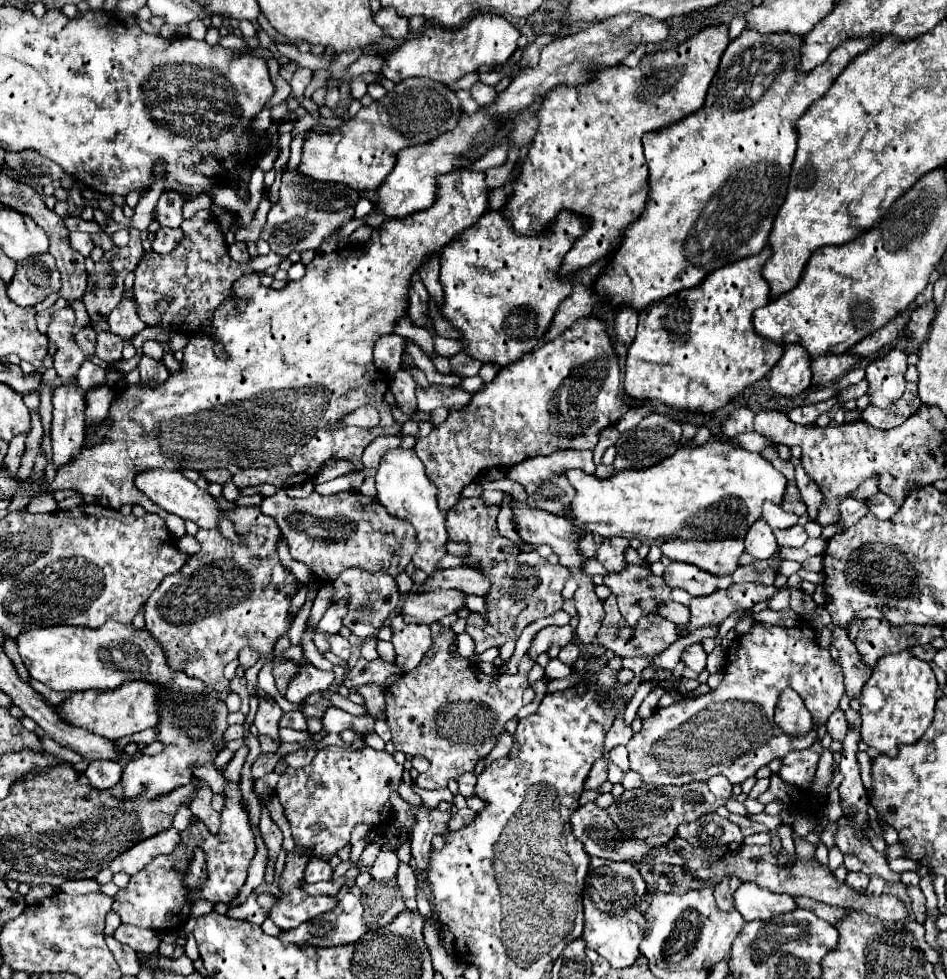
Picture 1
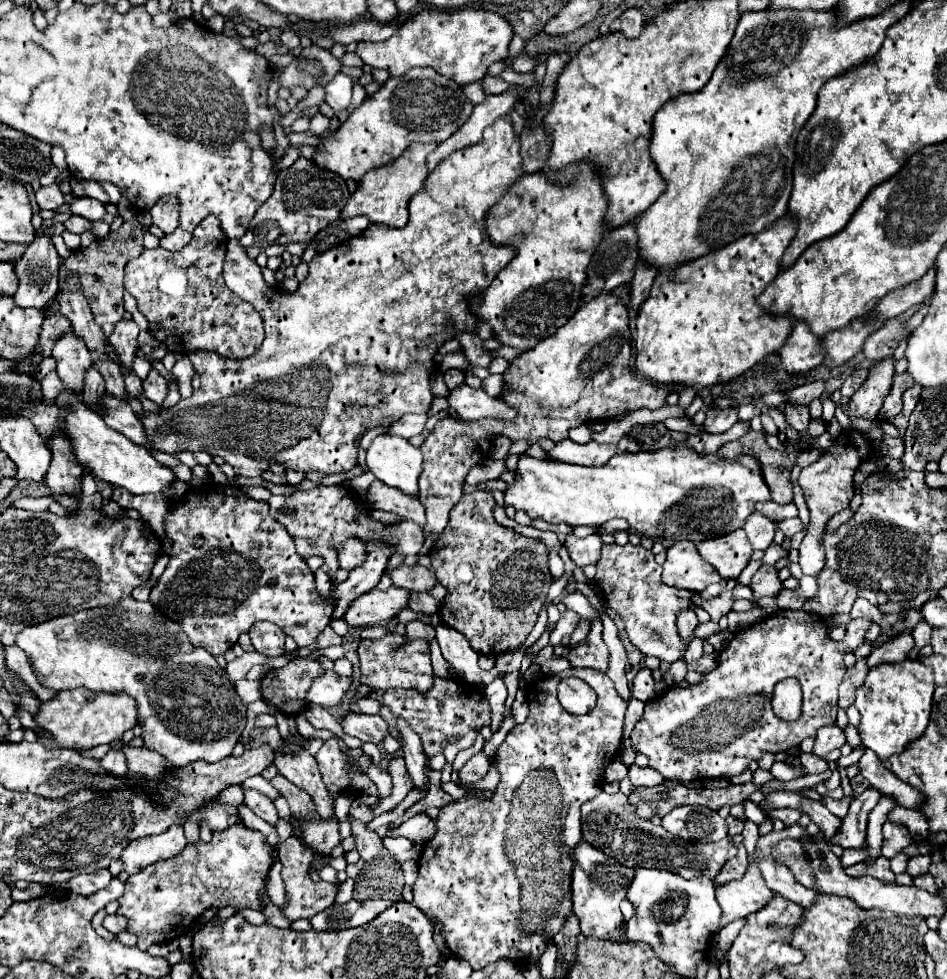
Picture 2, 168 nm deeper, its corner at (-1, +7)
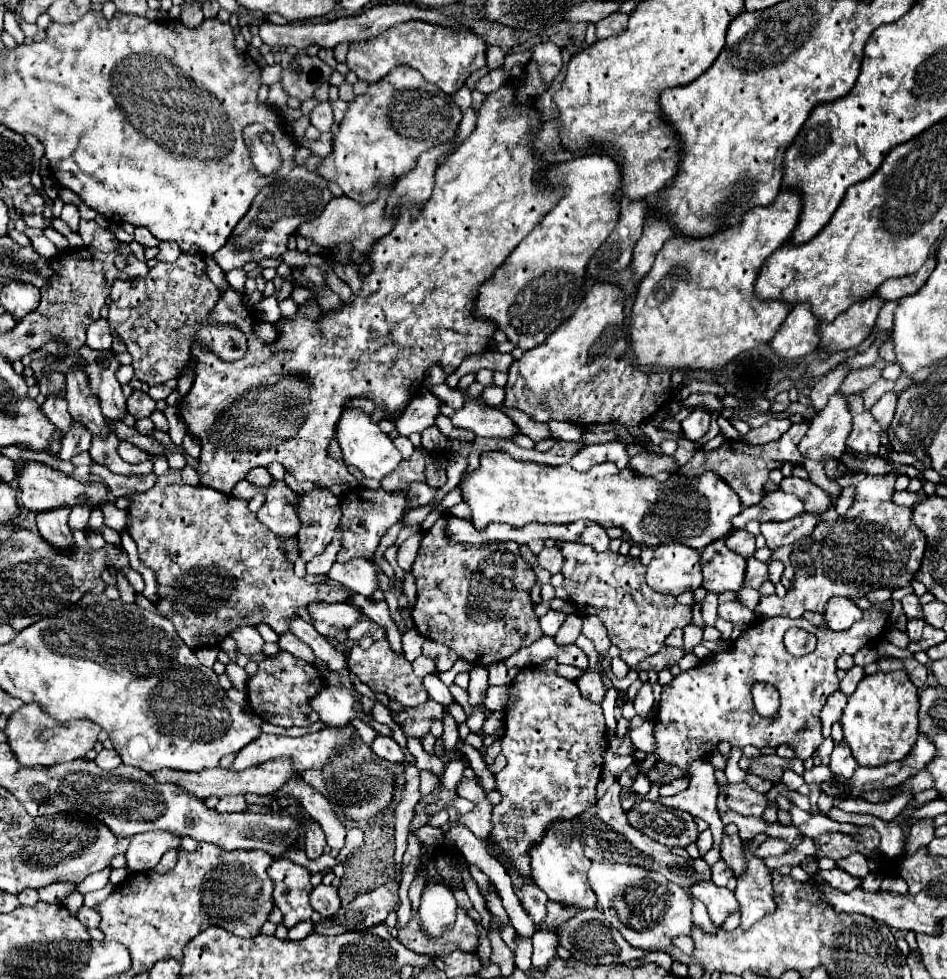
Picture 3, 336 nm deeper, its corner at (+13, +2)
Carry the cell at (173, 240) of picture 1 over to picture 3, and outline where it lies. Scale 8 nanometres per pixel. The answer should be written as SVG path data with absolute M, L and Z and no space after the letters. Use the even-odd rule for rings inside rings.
M160 243L160 253L158 253L158 261L166 261L166 263L172 263L172 261L176 261L178 259L178 255L180 255L182 251L180 251L180 247L178 245L174 245L174 243Z

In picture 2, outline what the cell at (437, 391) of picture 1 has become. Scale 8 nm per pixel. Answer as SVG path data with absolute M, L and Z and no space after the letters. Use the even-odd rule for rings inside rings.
M460 384L458 388L450 390L448 394L450 408L462 420L482 420L482 418L498 418L498 420L512 420L516 410L510 408L506 402L488 396L482 388L470 388Z

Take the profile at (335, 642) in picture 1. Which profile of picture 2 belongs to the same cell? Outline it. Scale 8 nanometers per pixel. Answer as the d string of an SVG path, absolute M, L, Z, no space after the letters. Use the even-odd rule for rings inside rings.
M330 626L324 628L324 632L320 632L320 636L318 636L316 640L318 640L318 646L320 646L320 648L328 648L328 646L338 646L338 644L342 644L342 636L338 636Z

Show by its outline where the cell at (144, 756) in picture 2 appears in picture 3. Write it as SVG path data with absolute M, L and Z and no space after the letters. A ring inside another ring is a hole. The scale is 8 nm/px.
M274 759L274 761L266 761L262 765L250 767L246 771L230 771L230 769L206 769L202 773L186 773L186 771L174 771L174 769L160 769L156 773L152 773L152 777L160 783L174 783L184 787L186 791L192 791L196 797L206 799L210 795L216 797L224 797L224 795L238 795L238 793L256 793L256 795L274 795L274 791L278 791L290 777L298 775L300 771L294 769L294 765L290 765L290 761L286 759Z

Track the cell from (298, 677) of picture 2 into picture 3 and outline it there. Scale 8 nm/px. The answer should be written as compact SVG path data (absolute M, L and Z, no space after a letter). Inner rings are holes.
M280 651L258 663L258 673L246 681L246 695L252 711L278 727L308 727L318 721L318 715L310 709L310 697L318 695L328 683L324 683L316 665L296 659L294 655Z

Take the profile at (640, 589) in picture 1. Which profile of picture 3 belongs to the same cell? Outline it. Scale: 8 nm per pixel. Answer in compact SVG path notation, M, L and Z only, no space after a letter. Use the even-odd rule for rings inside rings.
M564 543L562 553L564 589L568 591L572 605L584 615L596 615L606 625L612 645L620 649L620 659L628 667L634 667L644 657L658 653L670 631L684 629L690 623L690 605L682 605L674 597L656 593L646 585L646 567L640 559L612 551L596 553L582 543Z

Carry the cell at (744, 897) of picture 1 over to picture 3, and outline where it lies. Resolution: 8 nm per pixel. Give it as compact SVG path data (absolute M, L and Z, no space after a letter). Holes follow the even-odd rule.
M712 881L694 883L690 891L692 891L692 895L696 899L700 899L706 905L708 915L714 921L714 925L722 925L724 919L728 917L728 913L732 913L732 911L736 911L740 907L730 889L716 887Z

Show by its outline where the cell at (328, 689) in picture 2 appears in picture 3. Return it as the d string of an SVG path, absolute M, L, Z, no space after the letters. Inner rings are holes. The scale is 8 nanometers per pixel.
M326 687L316 697L310 699L312 709L320 715L326 725L346 725L358 719L354 705L360 703L364 713L372 713L374 701L370 697L358 697L346 687Z

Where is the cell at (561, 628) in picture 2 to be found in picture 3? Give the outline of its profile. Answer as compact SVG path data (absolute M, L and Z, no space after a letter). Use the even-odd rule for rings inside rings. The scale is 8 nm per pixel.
M550 609L546 615L540 617L540 627L542 627L542 631L544 631L546 635L554 637L554 635L558 633L560 625L564 623L564 619L566 619L566 613L564 613L564 611L554 611L554 609Z

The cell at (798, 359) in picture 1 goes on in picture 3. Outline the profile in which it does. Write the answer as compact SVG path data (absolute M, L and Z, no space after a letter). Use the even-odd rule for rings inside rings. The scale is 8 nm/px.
M794 305L786 321L772 339L772 349L782 359L798 359L818 347L820 321L810 313L810 305Z

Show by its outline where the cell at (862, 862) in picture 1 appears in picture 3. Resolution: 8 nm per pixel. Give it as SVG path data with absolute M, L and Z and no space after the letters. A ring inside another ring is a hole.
M736 783L736 785L726 785L726 803L732 811L740 815L754 815L762 817L766 809L766 795L752 791L746 783Z

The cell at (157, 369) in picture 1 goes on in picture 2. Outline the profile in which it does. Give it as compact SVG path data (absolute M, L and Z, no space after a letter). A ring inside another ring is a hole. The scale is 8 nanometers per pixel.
M152 368L150 374L148 374L148 378L142 382L142 390L144 390L144 396L146 396L148 400L152 400L152 402L156 402L158 406L162 406L162 402L164 402L164 398L166 398L166 392L168 392L166 378Z

